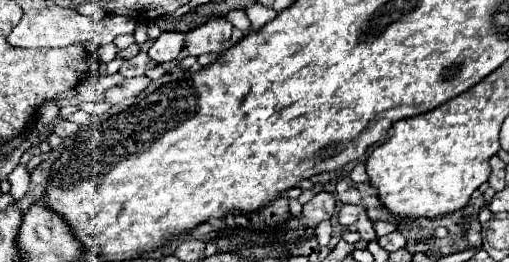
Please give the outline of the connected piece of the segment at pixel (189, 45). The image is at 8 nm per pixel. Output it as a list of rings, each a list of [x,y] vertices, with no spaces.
[[[211,17],[207,23],[199,25],[197,29],[185,35],[185,49],[189,55],[203,55],[203,53],[217,53],[225,51],[225,45],[231,39],[233,25],[225,17]]]

